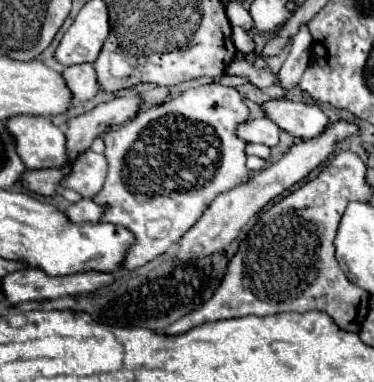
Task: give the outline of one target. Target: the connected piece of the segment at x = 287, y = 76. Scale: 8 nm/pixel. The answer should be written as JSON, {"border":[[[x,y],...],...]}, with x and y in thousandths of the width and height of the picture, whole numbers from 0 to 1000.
{"border":[[[807,71],[781,107],[781,128],[765,165],[754,170],[743,191],[749,223],[759,233],[781,233],[797,223],[813,181],[829,165],[829,134],[834,134],[834,92],[824,86],[824,71]]]}

